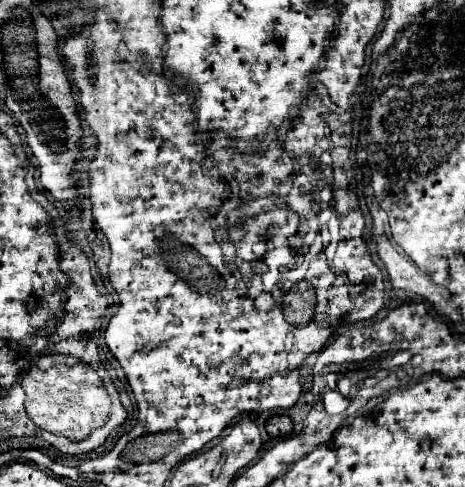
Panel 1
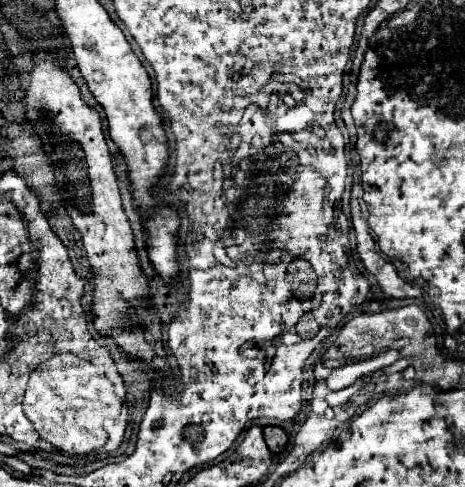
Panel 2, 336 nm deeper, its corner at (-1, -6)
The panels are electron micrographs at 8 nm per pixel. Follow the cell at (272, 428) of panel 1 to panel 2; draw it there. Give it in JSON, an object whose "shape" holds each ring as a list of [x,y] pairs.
{"shape":[[[264,427],[264,439],[272,453],[280,453],[288,443],[288,435],[282,427]]]}

